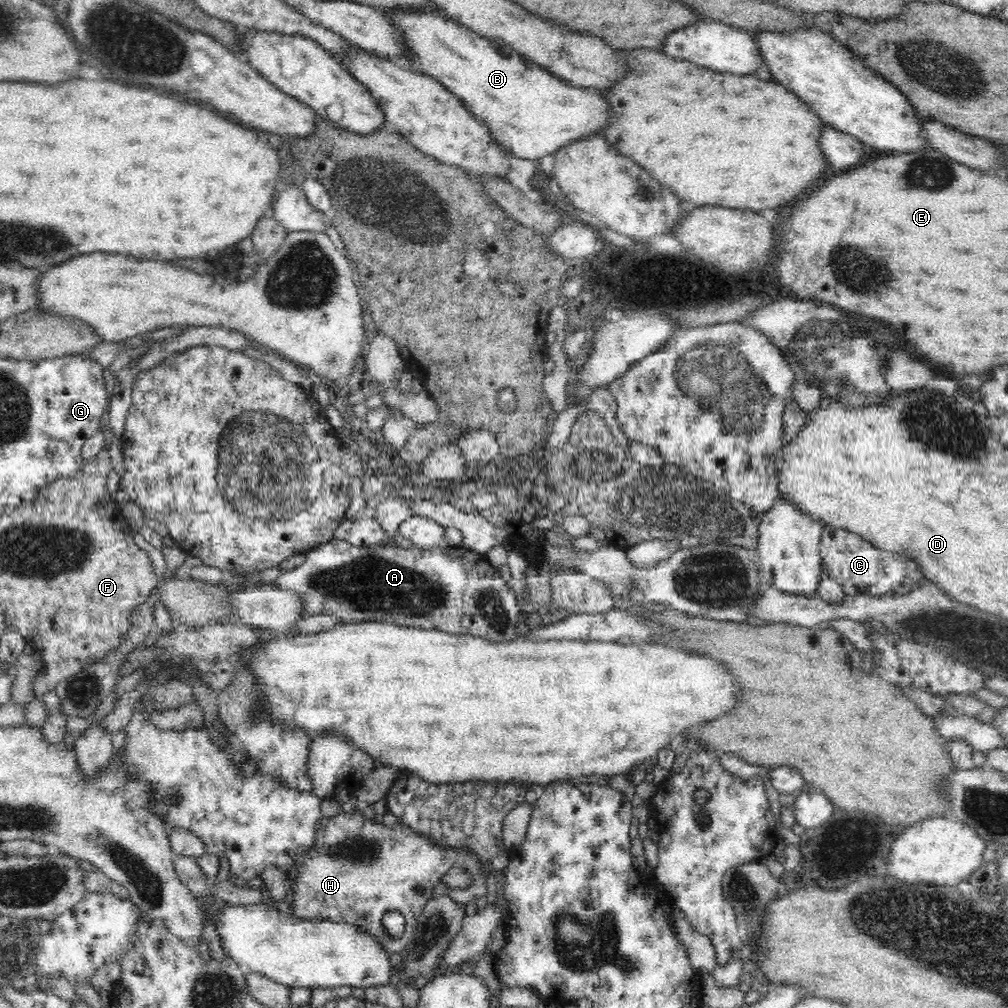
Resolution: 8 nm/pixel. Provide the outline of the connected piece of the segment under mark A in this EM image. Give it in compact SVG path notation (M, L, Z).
M334 539L306 553L305 562L301 566L282 571L269 587L293 592L303 606L299 614L302 619L326 615L344 623L390 623L403 627L438 629L460 636L469 633L470 636L492 641L514 640L522 627L522 622L518 622L522 619L516 593L500 578L498 570L486 562L484 553L462 546L406 549L386 542L368 548L356 548L347 539Z

